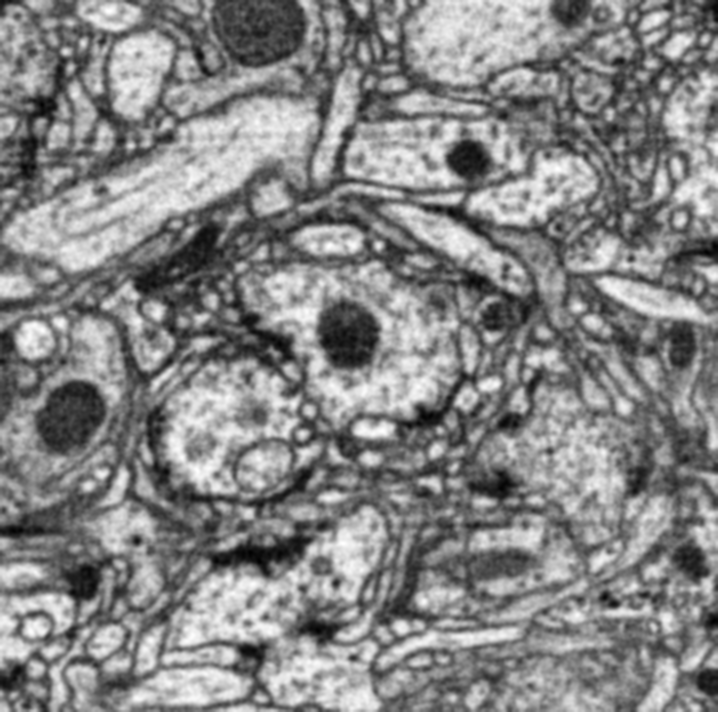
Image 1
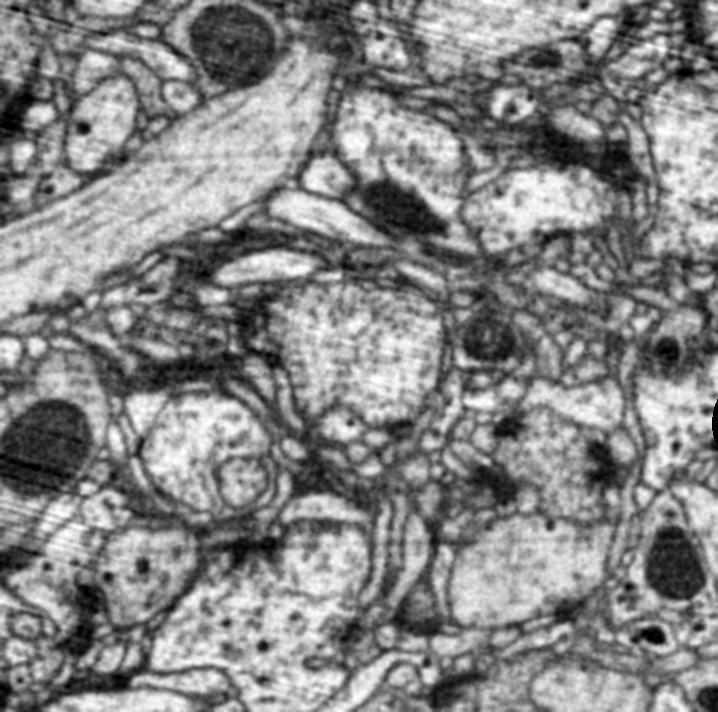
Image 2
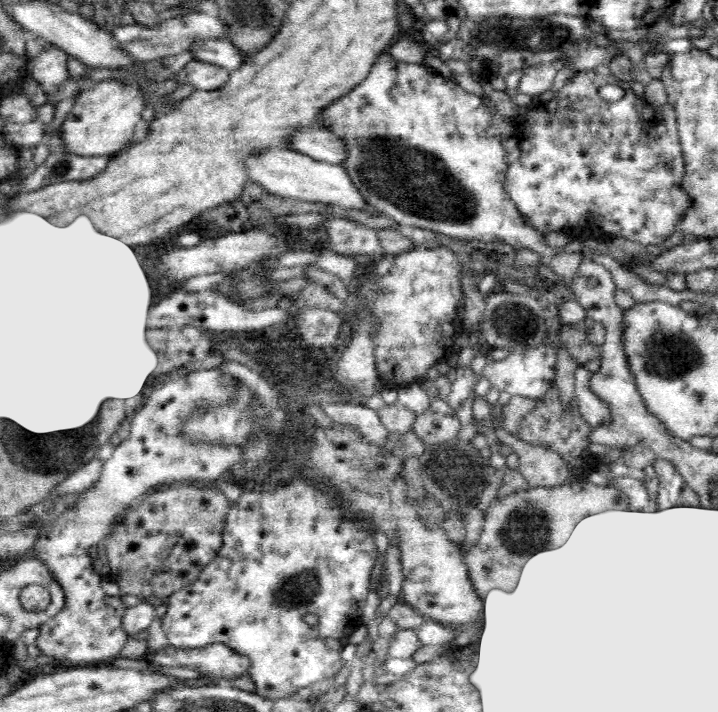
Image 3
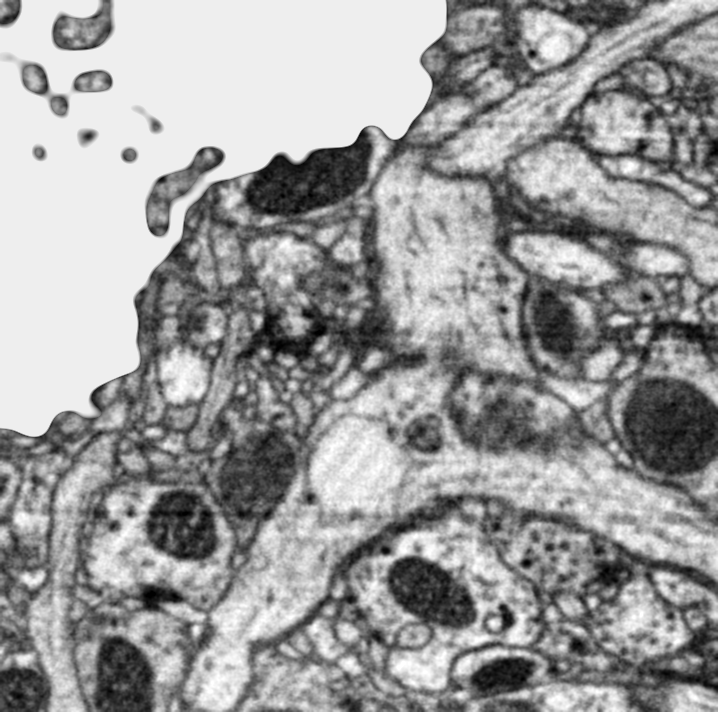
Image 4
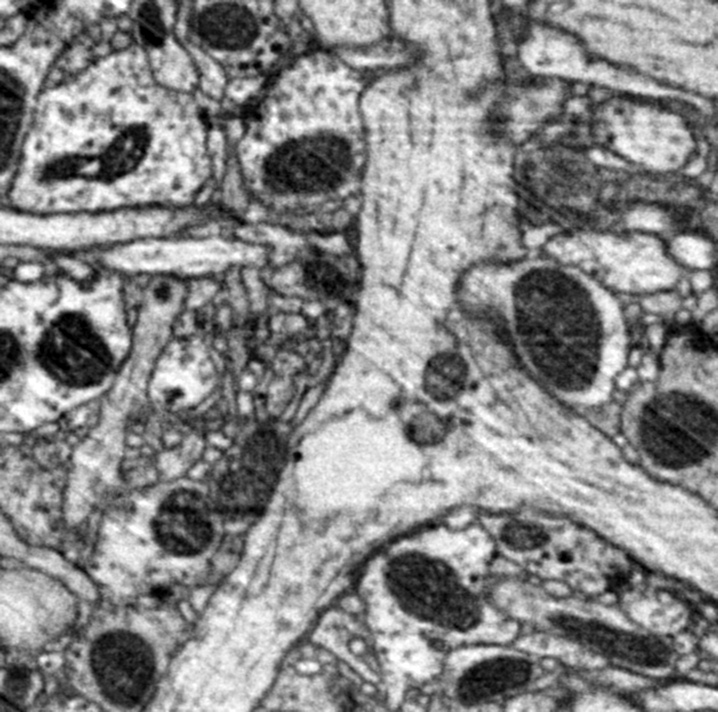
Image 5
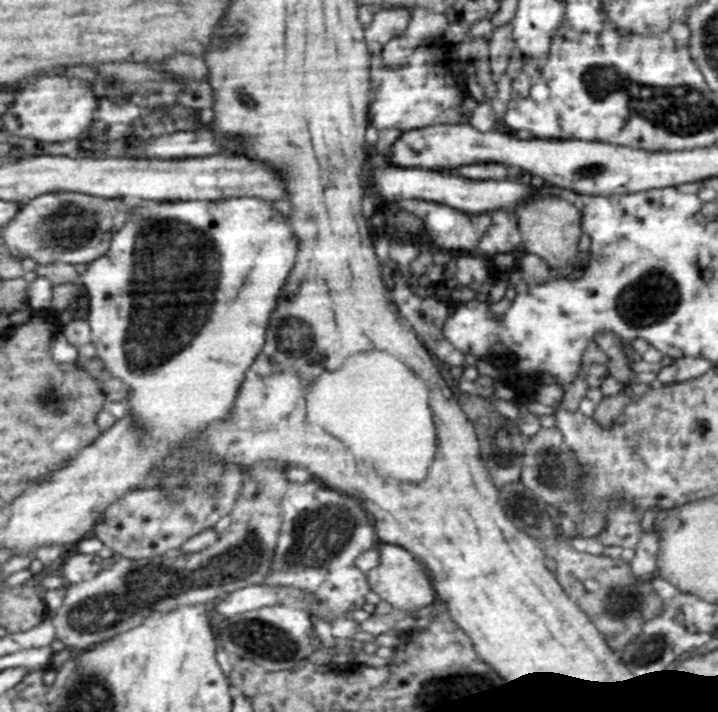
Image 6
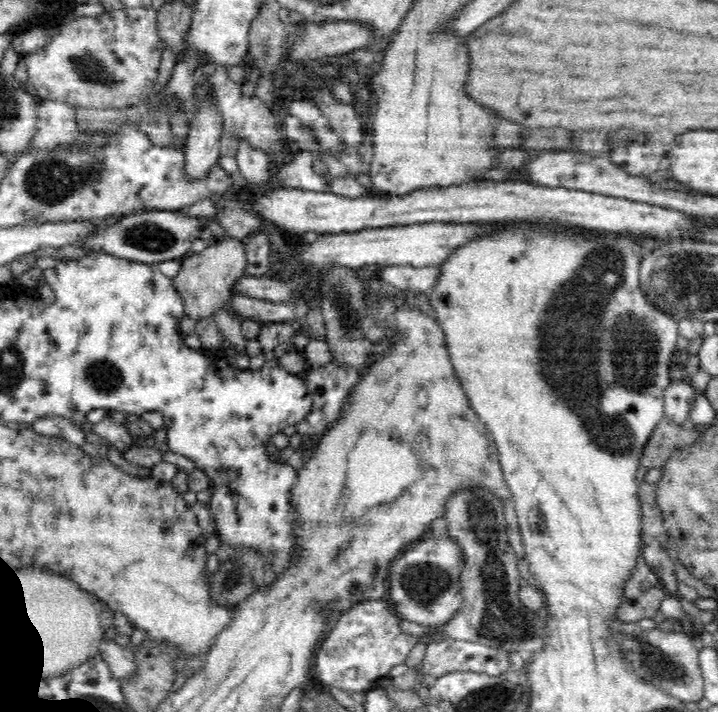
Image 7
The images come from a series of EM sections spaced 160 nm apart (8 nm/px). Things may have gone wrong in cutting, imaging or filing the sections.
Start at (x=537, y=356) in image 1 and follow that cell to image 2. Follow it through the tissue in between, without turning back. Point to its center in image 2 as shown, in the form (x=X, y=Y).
(x=600, y=406)

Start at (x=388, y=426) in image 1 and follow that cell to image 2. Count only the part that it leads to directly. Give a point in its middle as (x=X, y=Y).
(x=340, y=430)

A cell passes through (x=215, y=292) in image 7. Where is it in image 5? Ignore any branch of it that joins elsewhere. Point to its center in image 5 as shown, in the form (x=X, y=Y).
(x=94, y=467)

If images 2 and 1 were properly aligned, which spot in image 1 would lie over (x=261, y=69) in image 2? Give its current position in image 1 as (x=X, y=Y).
(x=283, y=46)

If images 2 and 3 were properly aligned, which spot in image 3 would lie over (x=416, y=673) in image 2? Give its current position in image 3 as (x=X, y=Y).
(x=429, y=652)

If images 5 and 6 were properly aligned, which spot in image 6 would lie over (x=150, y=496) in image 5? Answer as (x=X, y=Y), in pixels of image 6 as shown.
(x=587, y=441)

